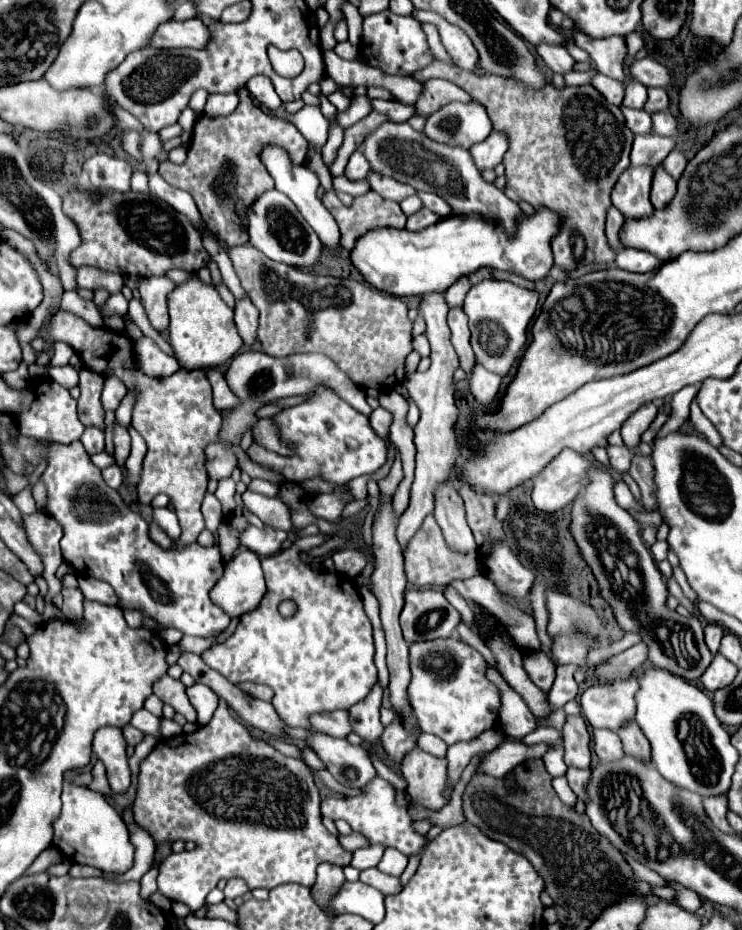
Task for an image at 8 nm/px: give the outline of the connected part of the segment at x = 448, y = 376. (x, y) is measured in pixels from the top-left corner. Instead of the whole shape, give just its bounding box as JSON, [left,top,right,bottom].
[397,294,459,552]

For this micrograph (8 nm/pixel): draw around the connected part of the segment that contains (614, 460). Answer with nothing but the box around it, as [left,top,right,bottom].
[607,446,631,472]

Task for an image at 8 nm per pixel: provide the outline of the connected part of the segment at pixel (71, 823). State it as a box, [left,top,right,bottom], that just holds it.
[53,774,133,874]

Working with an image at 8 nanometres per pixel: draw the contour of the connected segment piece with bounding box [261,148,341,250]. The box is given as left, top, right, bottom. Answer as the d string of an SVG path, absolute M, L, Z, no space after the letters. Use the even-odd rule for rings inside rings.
M265 148L261 160L267 166L269 174L273 176L275 188L293 200L293 204L299 208L301 216L317 232L317 236L323 242L323 246L327 246L329 250L341 248L341 232L339 232L339 226L337 226L335 218L329 214L329 210L323 206L323 202L317 198L317 190L319 190L319 178L317 178L317 174L313 170L309 170L309 168L293 166L291 160L289 160L289 156L287 156L287 152L283 148Z

